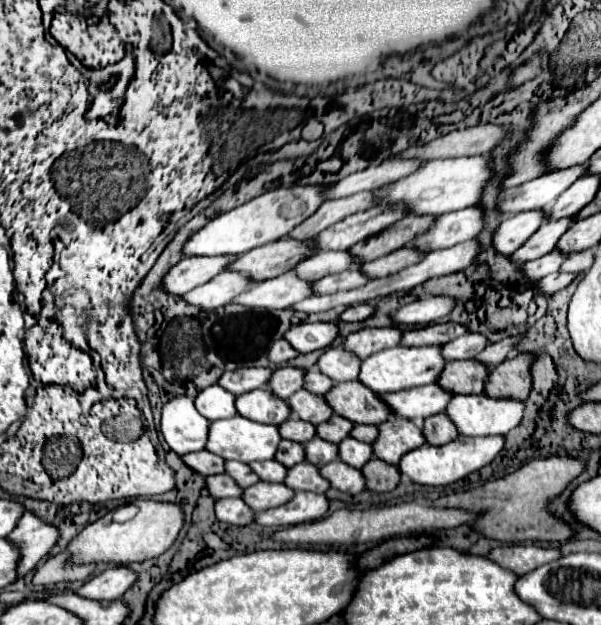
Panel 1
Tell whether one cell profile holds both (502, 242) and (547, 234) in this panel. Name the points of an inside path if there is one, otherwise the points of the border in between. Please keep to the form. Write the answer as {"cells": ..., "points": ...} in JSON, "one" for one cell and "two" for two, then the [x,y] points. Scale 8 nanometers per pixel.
{"cells":"two","points":[[509,254],[518,250],[519,246],[524,245],[548,221]]}

